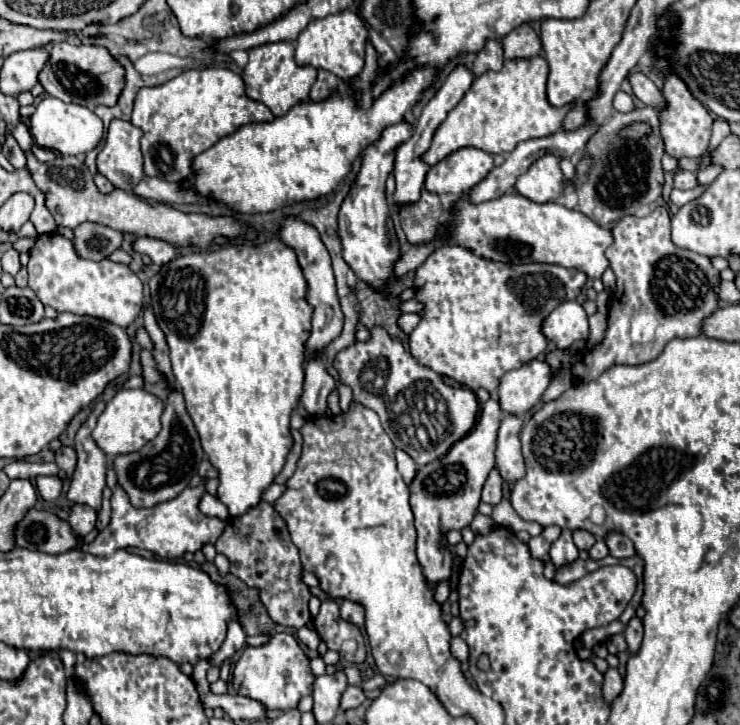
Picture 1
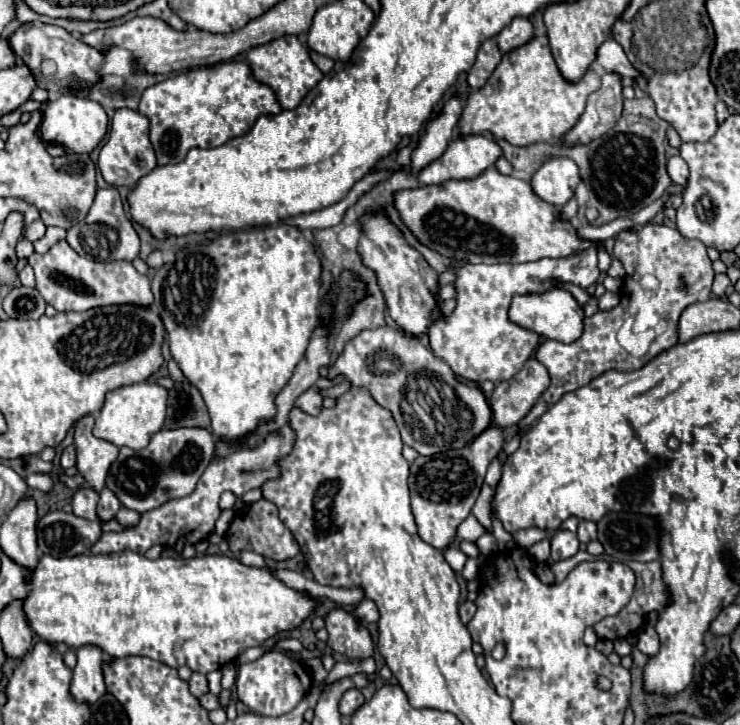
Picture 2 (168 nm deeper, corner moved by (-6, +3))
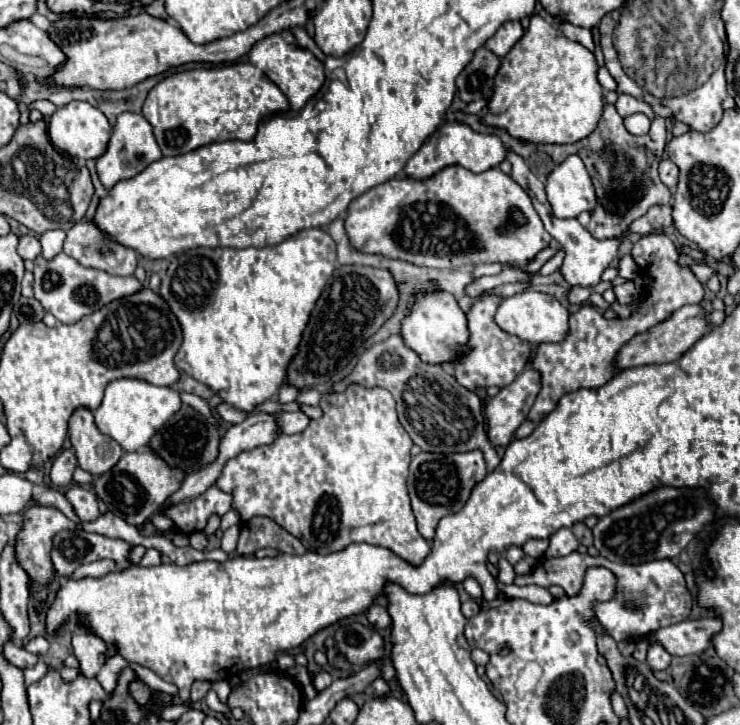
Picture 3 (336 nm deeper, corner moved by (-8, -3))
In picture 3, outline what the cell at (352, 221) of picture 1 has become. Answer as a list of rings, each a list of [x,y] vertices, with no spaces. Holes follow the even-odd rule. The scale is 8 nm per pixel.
[[[445,291],[419,295],[415,299],[415,305],[411,307],[411,313],[403,319],[401,335],[405,339],[405,345],[411,347],[421,357],[421,361],[431,361],[431,363],[455,361],[459,355],[463,355],[469,343],[465,313],[459,309],[455,297]]]

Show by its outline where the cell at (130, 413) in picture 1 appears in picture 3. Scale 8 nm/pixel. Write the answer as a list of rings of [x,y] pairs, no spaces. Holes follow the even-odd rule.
[[[117,379],[107,385],[105,397],[95,411],[95,423],[101,433],[113,437],[125,451],[139,451],[179,409],[181,397],[173,387],[157,387],[141,379]]]

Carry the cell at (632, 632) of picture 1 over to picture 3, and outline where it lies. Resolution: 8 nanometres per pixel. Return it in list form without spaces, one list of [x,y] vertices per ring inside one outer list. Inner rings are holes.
[[[651,645],[647,651],[647,665],[653,671],[663,671],[665,667],[669,667],[671,663],[671,655],[661,647],[661,645]]]

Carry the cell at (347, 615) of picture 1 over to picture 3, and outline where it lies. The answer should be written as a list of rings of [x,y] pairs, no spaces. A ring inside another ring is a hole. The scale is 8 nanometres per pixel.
[[[373,605],[369,611],[367,611],[367,619],[369,623],[375,627],[375,629],[385,629],[391,625],[391,615],[387,613],[385,607],[381,605]]]

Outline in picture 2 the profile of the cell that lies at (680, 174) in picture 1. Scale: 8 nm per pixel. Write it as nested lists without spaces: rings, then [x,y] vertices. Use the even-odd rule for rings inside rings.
[[[675,155],[675,157],[671,157],[667,161],[667,173],[673,179],[673,183],[679,183],[679,185],[685,185],[687,183],[689,169],[687,169],[687,163],[679,155]]]

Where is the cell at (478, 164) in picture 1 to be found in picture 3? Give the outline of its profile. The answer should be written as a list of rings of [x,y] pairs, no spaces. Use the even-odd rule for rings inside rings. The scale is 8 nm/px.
[[[447,121],[407,161],[405,173],[413,179],[427,179],[427,177],[435,175],[437,171],[441,171],[443,167],[447,167],[447,165],[461,165],[461,167],[465,167],[473,173],[481,173],[481,171],[497,167],[505,159],[505,155],[507,155],[507,149],[505,149],[505,145],[501,143],[501,139],[497,135],[477,133],[465,123]]]

